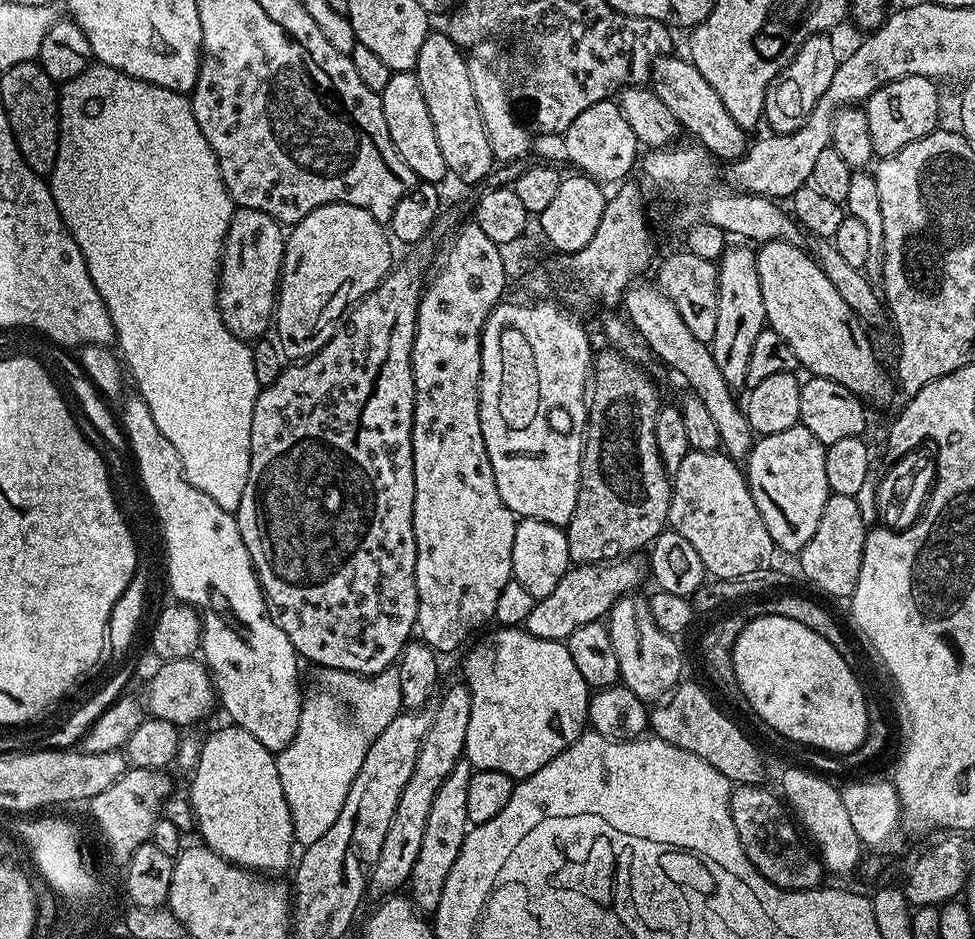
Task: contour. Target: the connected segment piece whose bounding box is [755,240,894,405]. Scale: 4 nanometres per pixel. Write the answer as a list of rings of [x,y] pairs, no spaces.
[[[771,240],[769,244],[761,244],[755,249],[758,286],[762,286],[762,306],[766,306],[767,327],[773,328],[784,339],[786,346],[794,350],[796,363],[801,369],[805,368],[805,373],[842,382],[846,390],[850,390],[869,405],[884,404],[887,400],[889,403],[894,396],[894,384],[890,376],[888,381],[888,376],[864,333],[865,325],[859,316],[852,313],[850,306],[846,306],[842,294],[834,290],[830,278],[826,278],[815,259],[802,249],[803,247],[787,244],[785,240]]]

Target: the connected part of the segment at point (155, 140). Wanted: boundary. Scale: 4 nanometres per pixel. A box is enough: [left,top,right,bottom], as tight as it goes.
[50,62,261,514]

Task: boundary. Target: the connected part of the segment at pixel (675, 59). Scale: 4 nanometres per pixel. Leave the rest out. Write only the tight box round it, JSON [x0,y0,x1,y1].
[650,55,750,162]

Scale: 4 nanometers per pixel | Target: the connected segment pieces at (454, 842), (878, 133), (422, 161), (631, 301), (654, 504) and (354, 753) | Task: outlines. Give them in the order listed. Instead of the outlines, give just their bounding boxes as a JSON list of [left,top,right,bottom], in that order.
[[410,758,474,914],[866,76,940,157],[379,71,449,185],[622,278,754,460],[578,350,672,564],[275,667,402,846]]

